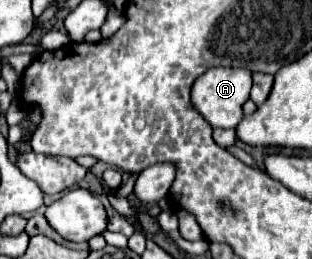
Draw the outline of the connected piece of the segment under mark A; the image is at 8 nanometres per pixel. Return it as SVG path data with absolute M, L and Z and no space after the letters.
M224 66L210 68L192 86L194 108L198 108L198 112L202 112L206 120L210 120L212 128L236 128L244 118L242 106L250 98L250 88L252 88L252 72L248 68L224 68Z

